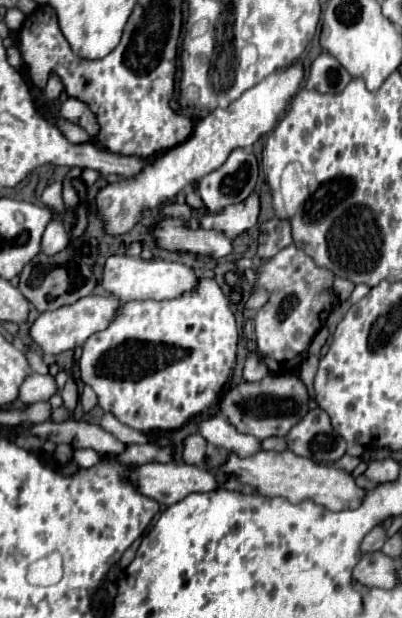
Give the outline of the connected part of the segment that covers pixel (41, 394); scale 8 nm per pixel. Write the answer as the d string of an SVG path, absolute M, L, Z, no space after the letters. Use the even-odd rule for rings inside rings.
M33 373L23 381L17 399L25 405L33 405L37 401L49 401L49 397L55 393L57 393L57 385L51 375Z

